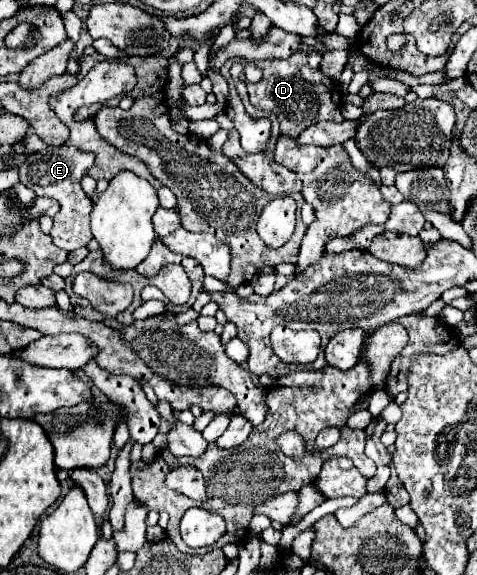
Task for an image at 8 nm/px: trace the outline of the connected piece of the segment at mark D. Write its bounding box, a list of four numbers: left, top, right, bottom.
[250,51,342,137]

